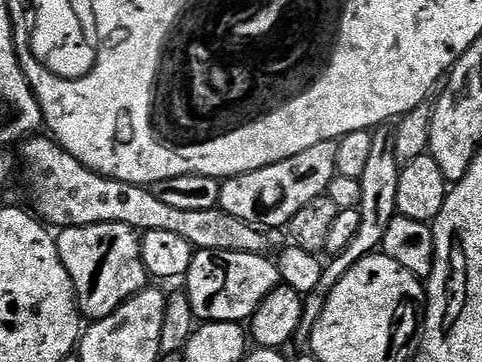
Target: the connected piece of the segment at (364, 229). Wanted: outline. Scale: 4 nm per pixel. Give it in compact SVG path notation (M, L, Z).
M391 122L382 123L381 126L371 132L371 135L373 137L371 157L367 160L367 166L365 166L364 174L360 179L361 205L359 211L361 215L359 232L352 239L352 244L344 249L344 253L333 256L323 266L319 284L303 296L300 326L293 338L296 343L300 342L304 345L309 342L311 331L315 328L316 321L319 320L319 315L323 312L332 289L344 277L345 273L352 269L352 265L356 265L364 256L375 254L381 248L384 232L397 214L396 196L401 166L395 153L395 126Z

